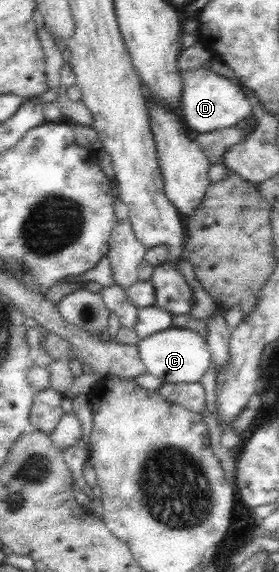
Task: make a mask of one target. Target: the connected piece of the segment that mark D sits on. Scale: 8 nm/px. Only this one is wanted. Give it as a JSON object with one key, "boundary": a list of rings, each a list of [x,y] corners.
{"boundary":[[[202,67],[182,70],[182,119],[191,134],[210,133],[217,129],[235,126],[252,114],[251,103],[243,89],[227,77]]]}

